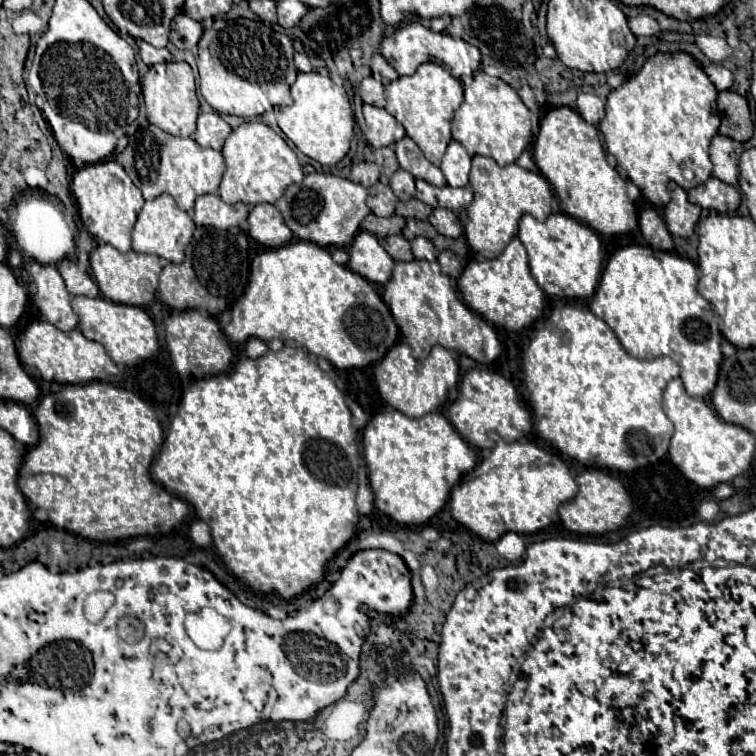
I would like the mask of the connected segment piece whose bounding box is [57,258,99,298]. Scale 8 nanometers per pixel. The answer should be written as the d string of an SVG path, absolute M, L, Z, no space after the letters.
M65 258L65 260L59 262L57 268L59 268L59 272L61 272L63 280L65 280L65 286L67 286L71 296L89 296L89 298L99 296L97 282L87 272L81 272L75 262Z

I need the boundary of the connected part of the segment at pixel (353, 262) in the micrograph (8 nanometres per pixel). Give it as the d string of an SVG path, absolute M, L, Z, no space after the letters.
M361 230L349 248L349 268L375 284L385 284L391 278L395 260L385 252L377 238Z

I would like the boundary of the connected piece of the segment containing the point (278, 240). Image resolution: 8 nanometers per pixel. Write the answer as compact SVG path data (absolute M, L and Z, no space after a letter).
M257 204L249 212L249 236L267 248L279 248L293 238L293 232L273 204Z

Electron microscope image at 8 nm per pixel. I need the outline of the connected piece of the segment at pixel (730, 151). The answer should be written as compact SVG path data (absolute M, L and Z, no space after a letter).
M717 134L711 140L711 160L713 160L713 176L727 182L737 184L739 176L739 156L735 140Z

